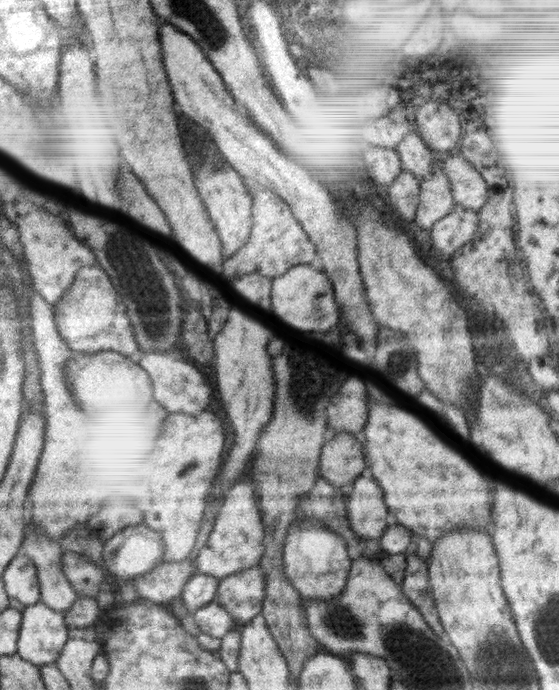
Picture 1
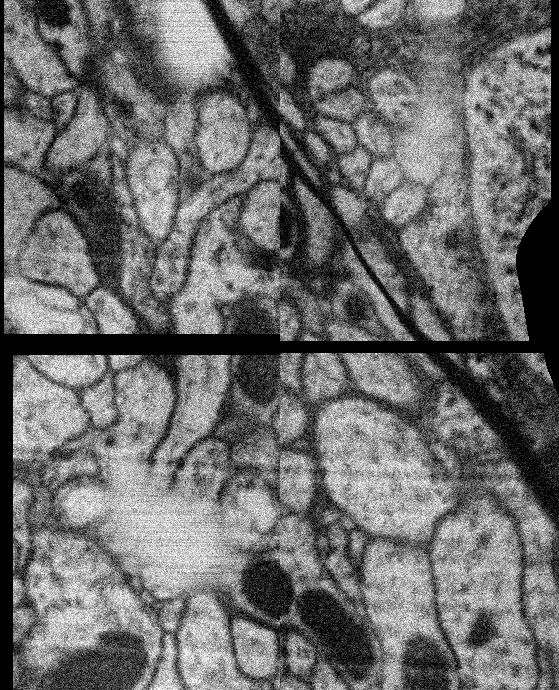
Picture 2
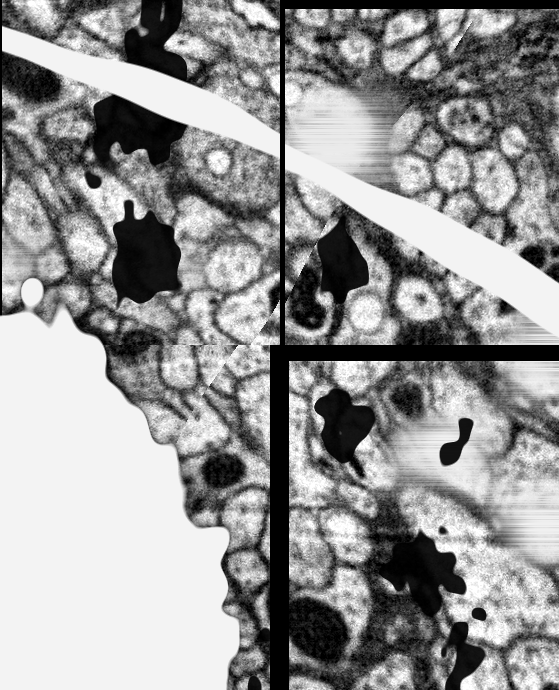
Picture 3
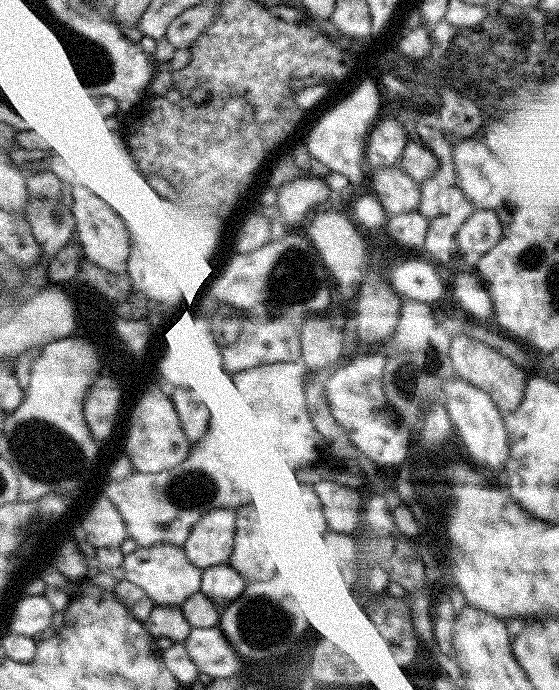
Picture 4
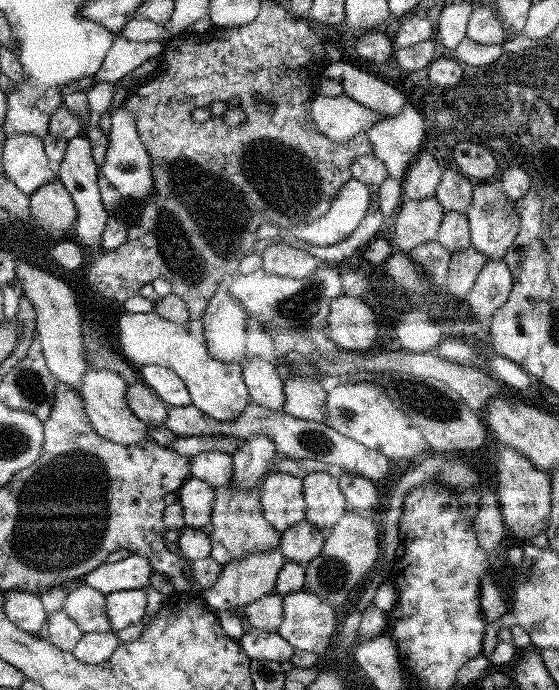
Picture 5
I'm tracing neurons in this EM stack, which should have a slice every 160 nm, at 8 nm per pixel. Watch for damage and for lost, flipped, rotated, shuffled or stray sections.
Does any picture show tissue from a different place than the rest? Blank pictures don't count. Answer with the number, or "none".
none

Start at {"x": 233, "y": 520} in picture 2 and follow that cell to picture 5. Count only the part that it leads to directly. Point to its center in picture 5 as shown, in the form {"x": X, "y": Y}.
{"x": 324, "y": 504}

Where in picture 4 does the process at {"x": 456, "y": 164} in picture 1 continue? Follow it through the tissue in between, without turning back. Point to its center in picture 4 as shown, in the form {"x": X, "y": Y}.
{"x": 483, "y": 176}

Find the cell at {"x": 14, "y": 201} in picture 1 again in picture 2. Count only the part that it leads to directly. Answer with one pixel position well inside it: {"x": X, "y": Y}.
{"x": 16, "y": 200}

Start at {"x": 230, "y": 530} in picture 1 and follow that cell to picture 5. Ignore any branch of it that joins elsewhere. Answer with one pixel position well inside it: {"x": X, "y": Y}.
{"x": 283, "y": 503}

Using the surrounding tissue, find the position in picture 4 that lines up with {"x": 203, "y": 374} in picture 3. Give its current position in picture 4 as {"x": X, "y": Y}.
{"x": 210, "y": 340}

